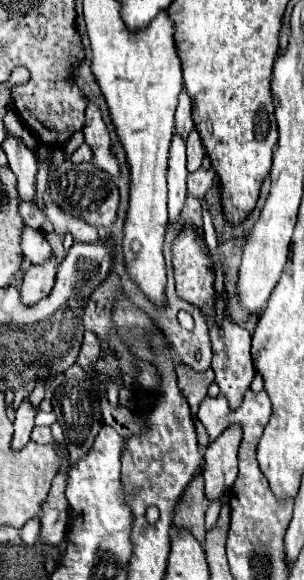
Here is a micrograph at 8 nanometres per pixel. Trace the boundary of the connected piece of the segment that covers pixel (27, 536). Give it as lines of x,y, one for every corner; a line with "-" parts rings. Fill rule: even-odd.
36,518
36,520
30,520
22,530
20,530
20,534
22,534
22,540
24,540
24,544
28,544
28,546
34,546
36,542
38,542
38,536
40,536
40,518

